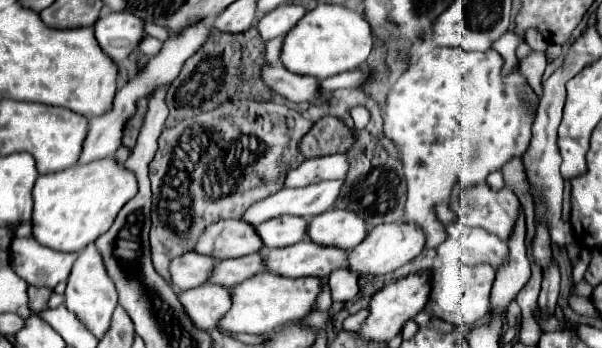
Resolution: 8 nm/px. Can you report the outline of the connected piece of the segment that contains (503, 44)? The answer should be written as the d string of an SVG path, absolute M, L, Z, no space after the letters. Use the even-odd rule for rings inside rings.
M507 32L505 36L501 36L501 38L493 44L493 50L497 50L497 52L503 56L507 72L509 72L513 66L517 66L517 64L515 64L515 48L517 48L517 44L521 44L521 38L519 38L515 32Z

